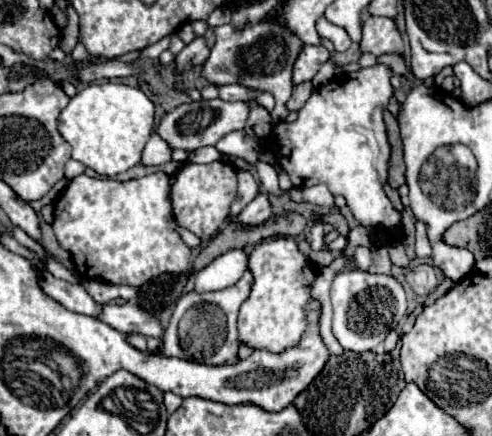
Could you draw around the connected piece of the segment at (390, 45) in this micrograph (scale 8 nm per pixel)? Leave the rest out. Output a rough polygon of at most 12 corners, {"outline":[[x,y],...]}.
{"outline":[[391,18],[363,22],[361,52],[401,54],[403,40]]}

